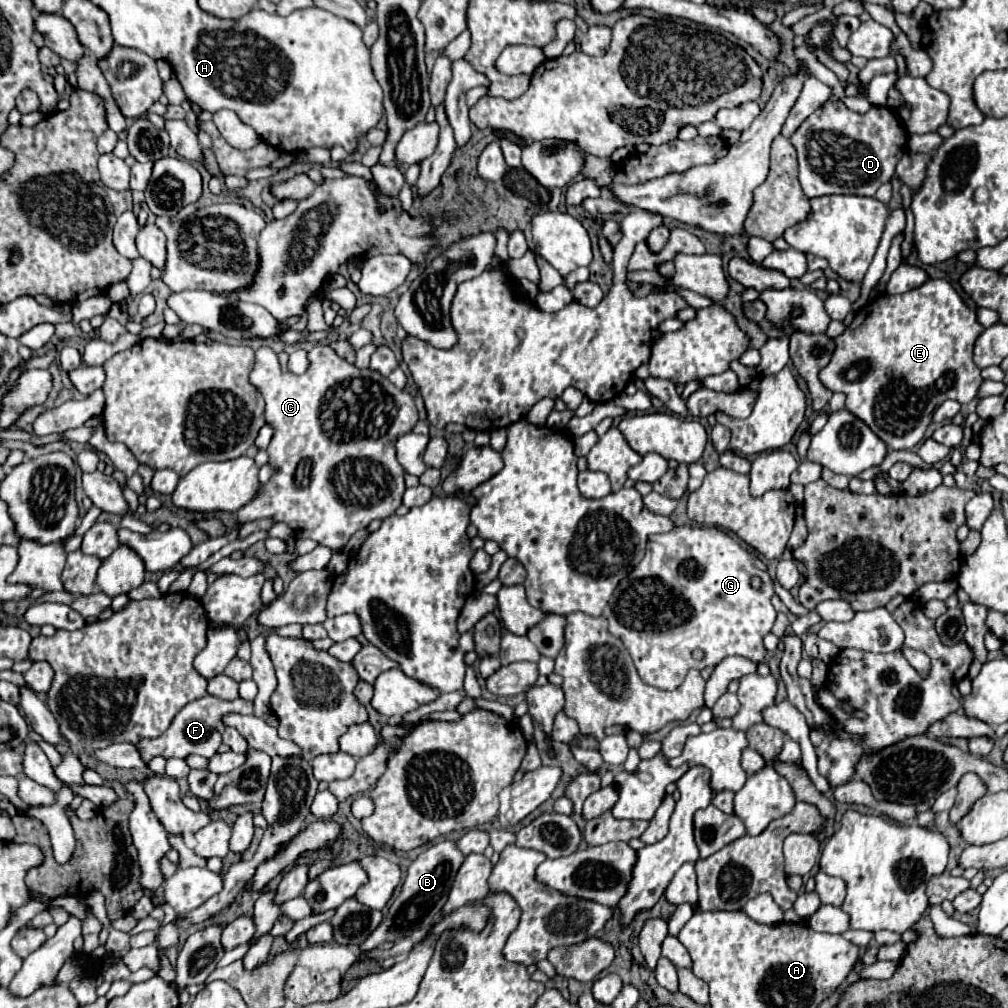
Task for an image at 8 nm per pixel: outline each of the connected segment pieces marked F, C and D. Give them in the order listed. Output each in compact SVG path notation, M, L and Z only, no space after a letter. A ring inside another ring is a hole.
M205 695L201 699L191 701L189 705L185 705L171 721L169 729L155 737L155 739L141 739L135 743L141 759L145 763L149 763L153 757L161 755L165 759L171 757L179 757L179 759L187 759L189 755L201 755L201 757L213 757L221 745L221 731L225 729L221 725L221 717L225 713L253 713L253 703L245 701L245 699L237 699L237 701L221 701L213 695Z
M261 345L255 351L255 367L249 379L265 399L265 423L273 427L267 453L269 465L275 467L277 473L273 473L257 499L237 511L237 521L241 525L257 519L287 523L297 537L313 539L319 545L329 547L333 553L341 553L355 531L367 529L373 519L393 515L401 505L401 497L405 493L405 471L395 457L393 445L401 435L413 429L419 417L409 393L397 389L377 371L357 369L341 359L329 345L315 345L309 353L309 361L311 367L305 375L293 375L289 371L281 371L277 353L271 347ZM343 461L345 473L337 473L337 467Z
M829 99L801 123L791 137L791 143L795 145L799 157L799 183L809 199L833 193L873 197L875 191L895 175L895 165L907 151L907 131L897 113L887 107L877 107L871 109L871 113L861 115L847 109L839 99Z

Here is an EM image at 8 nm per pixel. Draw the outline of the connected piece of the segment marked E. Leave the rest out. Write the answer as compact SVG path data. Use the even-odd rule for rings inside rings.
M929 279L921 287L901 295L881 293L871 305L861 307L845 333L835 339L837 349L831 363L819 373L819 379L827 389L845 393L847 409L861 417L881 441L893 449L911 449L923 439L931 423L931 413L945 399L959 403L975 399L983 377L981 369L973 363L973 343L983 329L985 327L977 323L975 311L961 301L945 279Z

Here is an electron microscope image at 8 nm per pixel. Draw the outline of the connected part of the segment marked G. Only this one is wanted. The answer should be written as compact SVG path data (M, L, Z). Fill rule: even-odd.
M675 525L669 533L651 535L647 539L647 553L643 561L617 585L603 609L603 617L609 623L609 633L621 639L627 647L639 677L647 685L673 691L683 683L689 669L701 671L705 667L715 667L727 655L739 655L761 663L767 653L763 637L771 631L777 617L777 611L771 605L773 593L773 579L753 565L751 553L727 531L717 527ZM753 577L761 579L761 589L751 585ZM695 649L705 653L701 661L693 659Z

